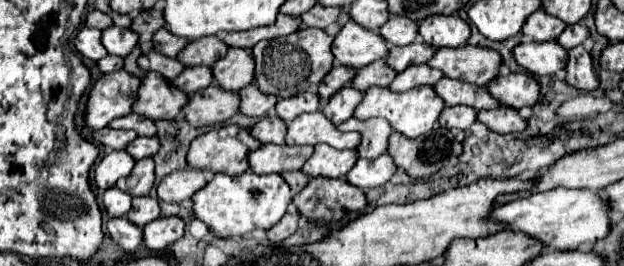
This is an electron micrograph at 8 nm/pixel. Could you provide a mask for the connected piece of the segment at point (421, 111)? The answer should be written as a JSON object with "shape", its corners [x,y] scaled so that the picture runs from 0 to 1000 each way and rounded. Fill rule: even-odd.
{"shape":[[[599,323],[599,331],[590,331],[583,346],[583,368],[574,391],[567,436],[574,451],[615,444],[615,451],[625,459],[625,474],[635,496],[641,496],[641,504],[647,504],[654,519],[670,519],[673,504],[683,504],[683,496],[692,489],[692,474],[699,466],[708,406],[712,406],[712,383],[699,361],[699,346],[692,338],[692,323],[667,323],[667,331],[660,331],[654,346],[644,346],[644,353],[635,353],[625,331],[606,331],[606,323]]]}

